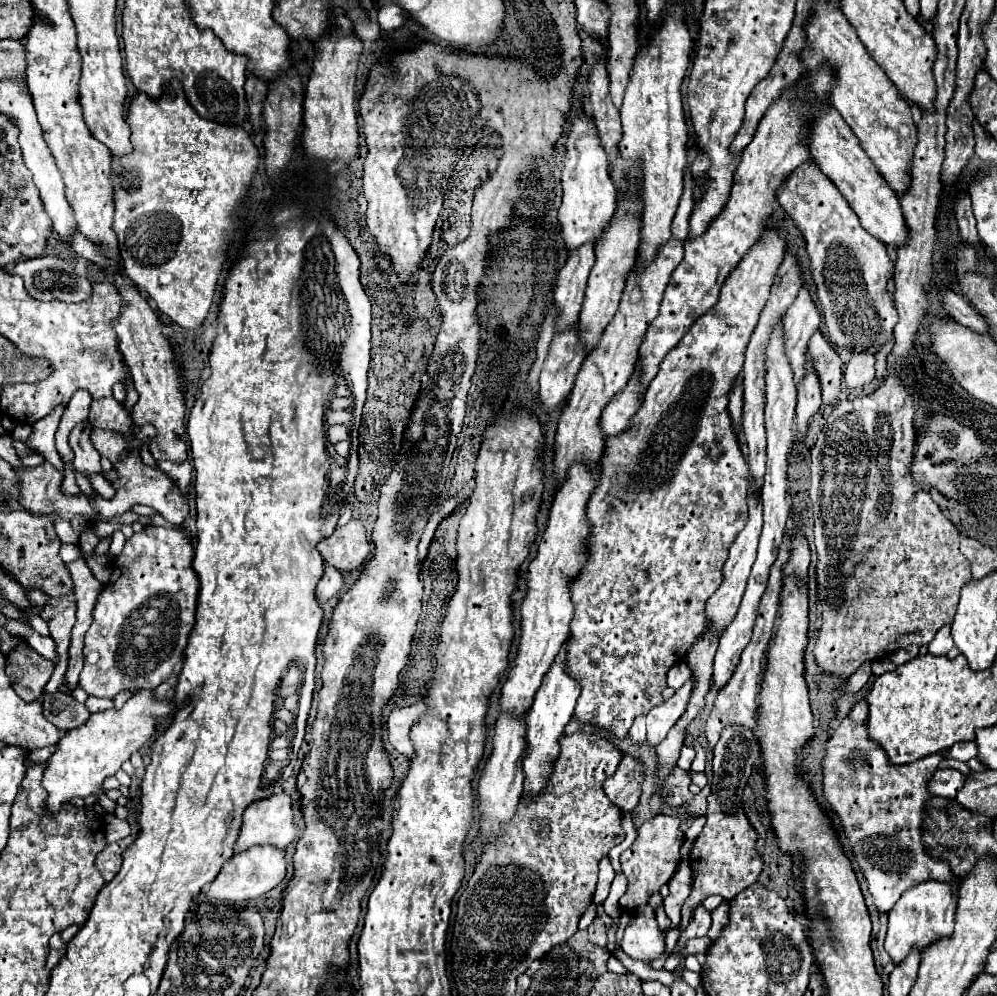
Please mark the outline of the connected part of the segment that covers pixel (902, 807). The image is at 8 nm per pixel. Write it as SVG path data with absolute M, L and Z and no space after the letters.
M844 717L834 729L824 757L824 795L832 811L842 821L844 833L854 847L854 857L864 871L874 905L880 911L890 911L900 895L928 879L952 881L954 891L958 885L952 877L950 865L934 861L922 847L922 815L924 803L930 797L928 779L938 769L948 753L934 753L910 765L890 765L886 753L866 733L866 721L852 721Z

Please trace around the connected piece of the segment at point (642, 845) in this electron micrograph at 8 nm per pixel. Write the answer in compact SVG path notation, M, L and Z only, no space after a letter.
M660 813L648 821L644 821L638 827L636 841L620 857L622 873L628 879L628 891L620 897L622 909L634 909L634 907L646 905L650 893L658 893L660 887L672 879L672 875L680 863L680 847L684 843L684 835L678 827L680 827L678 817L660 815Z

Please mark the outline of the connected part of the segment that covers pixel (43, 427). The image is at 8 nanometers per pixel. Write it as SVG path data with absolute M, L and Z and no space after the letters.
M58 405L50 415L46 415L44 419L36 421L34 427L32 427L32 433L30 437L24 441L24 445L28 449L32 449L34 453L42 453L42 457L52 463L56 469L64 471L62 467L62 459L56 451L56 445L54 445L54 435L56 435L56 429L58 429L58 423L62 419L62 413L64 413L66 405Z

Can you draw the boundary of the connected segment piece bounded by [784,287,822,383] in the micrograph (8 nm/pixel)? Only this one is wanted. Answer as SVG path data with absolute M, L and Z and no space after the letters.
M802 287L790 309L784 317L784 337L786 337L786 355L790 359L794 381L800 383L804 377L804 353L812 333L822 323L822 313L812 301L808 287Z

